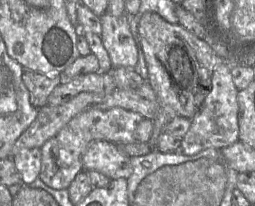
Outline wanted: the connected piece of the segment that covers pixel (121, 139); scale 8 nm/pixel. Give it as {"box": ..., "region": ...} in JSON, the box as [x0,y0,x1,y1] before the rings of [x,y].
{"box":[39,107,144,189],"region":[[[119,107],[109,110],[90,109],[77,114],[40,148],[39,179],[53,189],[68,189],[75,176],[83,170],[82,156],[92,141],[101,140],[114,144],[134,143],[134,133],[142,119],[144,118],[139,113]]]}

